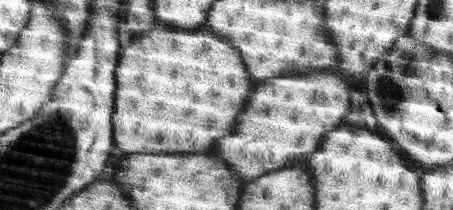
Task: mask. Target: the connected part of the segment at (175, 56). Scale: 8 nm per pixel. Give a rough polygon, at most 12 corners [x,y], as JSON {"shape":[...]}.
{"shape":[[209,28],[133,37],[118,66],[125,154],[207,153],[253,84]]}

